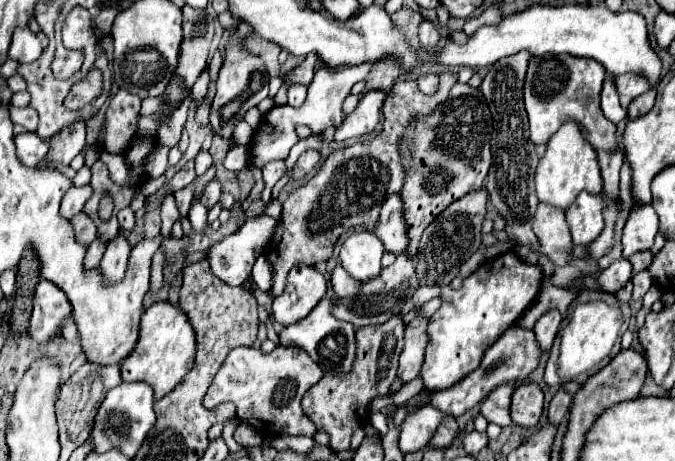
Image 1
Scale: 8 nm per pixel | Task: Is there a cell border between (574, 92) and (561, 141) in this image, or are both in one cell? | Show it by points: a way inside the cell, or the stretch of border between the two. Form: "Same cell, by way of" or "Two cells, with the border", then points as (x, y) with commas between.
Two cells, with the border (546, 144), (565, 123), (572, 121), (582, 129), (585, 139), (598, 154)

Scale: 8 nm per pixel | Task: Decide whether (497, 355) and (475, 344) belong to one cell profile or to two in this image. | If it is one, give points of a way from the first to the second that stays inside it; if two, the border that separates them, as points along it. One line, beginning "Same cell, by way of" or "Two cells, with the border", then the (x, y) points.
Two cells, with the border (461, 381), (478, 368), (488, 348), (493, 346), (503, 336), (503, 333), (514, 325)

